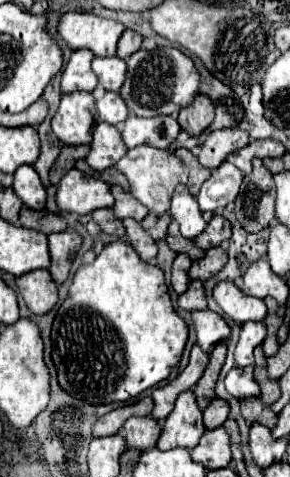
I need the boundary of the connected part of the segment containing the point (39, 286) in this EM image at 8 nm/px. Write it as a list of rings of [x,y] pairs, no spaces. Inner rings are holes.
[[[32,270],[18,278],[18,290],[34,314],[46,314],[58,302],[58,286],[48,270]]]

